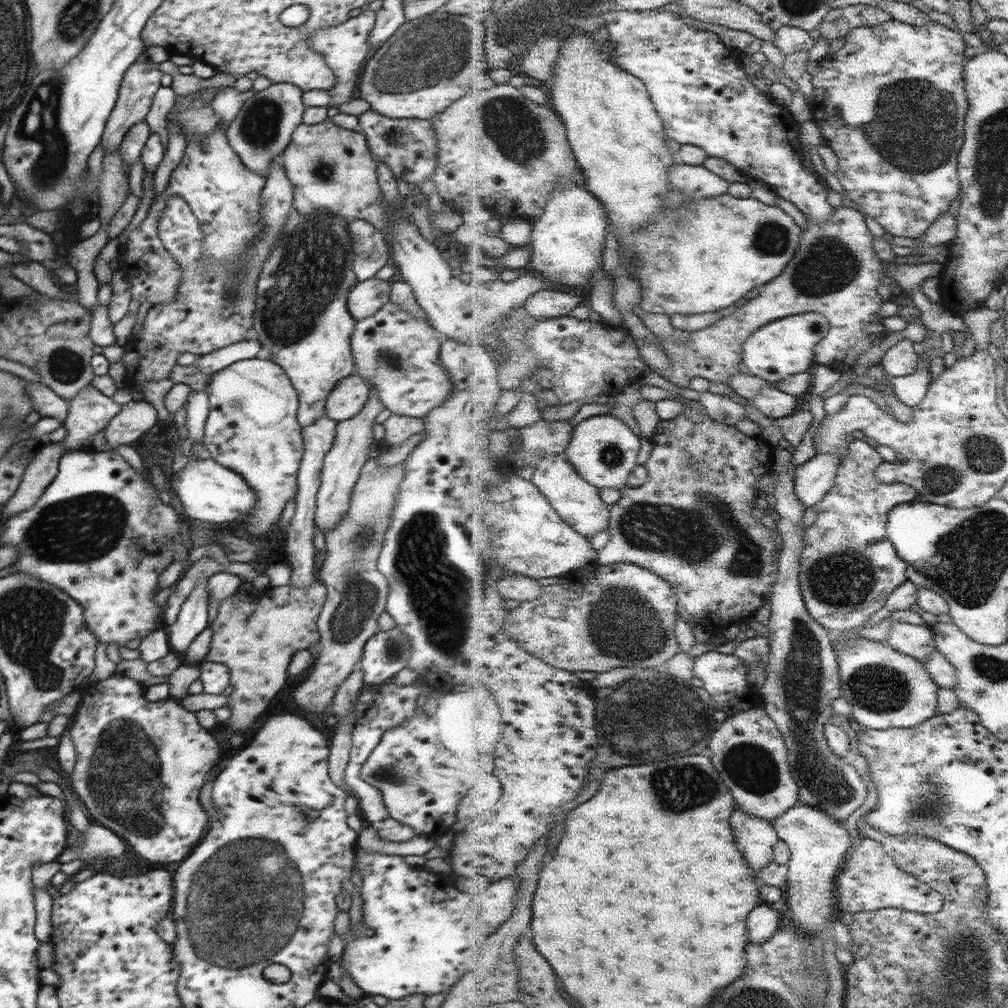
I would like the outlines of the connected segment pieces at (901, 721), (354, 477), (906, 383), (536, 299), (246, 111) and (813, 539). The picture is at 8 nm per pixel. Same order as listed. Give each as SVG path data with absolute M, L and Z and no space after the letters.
M870 638L850 640L839 656L845 686L843 696L852 704L853 720L859 724L875 730L911 728L934 717L938 686L928 676L929 670L922 661L889 642Z
M370 386L370 398L366 400L364 408L356 416L352 416L350 420L337 422L333 447L324 457L320 488L316 495L314 526L321 530L324 535L328 534L330 530L334 530L340 520L344 518L346 511L350 509L352 490L360 478L362 466L371 458L368 452L370 452L370 445L375 441L372 435L372 426L376 422L376 416L385 408L382 400L378 398L376 388Z
M926 355L920 359L917 371L908 376L893 378L895 394L910 406L920 404L928 392L931 377L928 371L929 363L926 361Z
M542 290L532 296L525 308L533 317L533 322L548 318L562 317L570 314L576 306L582 304L584 298L570 292L555 292L554 290Z
M272 83L268 88L256 91L252 98L244 102L236 118L226 128L228 144L252 172L266 177L270 172L270 164L279 160L290 144L292 133L303 123L303 114L307 107L302 103L303 93L294 84Z
M856 439L854 444L850 446L850 452L851 453L848 457L846 457L844 462L840 465L838 478L836 480L836 484L834 484L834 488L828 492L823 502L820 502L820 504L815 507L819 511L820 516L818 516L818 520L807 529L806 546L801 556L801 583L805 592L807 606L810 609L812 616L814 616L814 618L818 620L822 626L826 626L826 628L835 635L859 630L868 622L868 620L870 620L870 618L872 618L872 616L874 616L874 614L878 614L878 612L887 605L890 595L892 595L896 589L900 588L902 584L908 581L910 563L907 563L906 560L899 555L894 541L889 537L889 522L890 513L892 513L896 506L906 502L913 502L914 498L916 498L916 489L914 486L906 483L886 484L882 481L882 479L878 478L877 470L881 467L881 464L884 464L884 456L880 454L874 446L870 446L866 440Z

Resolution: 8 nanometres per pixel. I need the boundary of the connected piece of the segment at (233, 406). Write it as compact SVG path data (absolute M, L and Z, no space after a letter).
M252 358L230 364L227 368L212 374L207 382L209 396L209 414L202 439L206 450L218 464L238 472L256 494L253 510L244 515L232 528L244 530L250 538L264 538L275 527L285 510L286 504L293 500L298 492L297 474L304 454L302 438L303 426L298 423L297 410L299 396L284 370L271 360Z

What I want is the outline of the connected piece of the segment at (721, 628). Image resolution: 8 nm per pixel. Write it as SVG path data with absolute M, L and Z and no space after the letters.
M686 404L686 410L684 410L684 414L678 417L676 420L663 420L658 428L656 429L656 433L651 438L652 443L654 444L654 449L651 454L651 457L647 460L645 465L649 470L649 480L644 484L644 486L640 486L638 488L628 487L623 489L623 497L621 502L618 502L616 505L612 506L611 510L611 531L613 534L612 540L610 544L599 552L598 562L608 565L617 565L618 563L634 563L639 564L640 566L644 566L644 568L649 568L652 572L658 573L660 576L666 578L674 585L674 590L678 593L680 597L679 602L679 614L681 618L686 618L686 620L690 620L692 623L702 624L702 626L706 626L708 631L710 631L714 636L724 635L724 632L728 630L728 628L732 628L732 626L745 626L747 623L756 615L760 608L764 608L764 606L768 606L768 604L772 603L772 598L774 598L774 590L776 589L776 584L778 584L778 578L780 575L780 566L781 559L778 556L781 554L780 546L778 546L778 542L776 542L776 531L772 530L772 528L768 528L761 519L754 516L754 508L756 508L756 494L758 494L758 490L760 490L760 480L764 478L764 474L775 472L774 469L774 448L765 440L762 436L748 436L748 434L744 434L736 428L735 425L728 425L723 423L722 421L717 421L714 417L708 414L701 414L700 411L694 409L693 407Z

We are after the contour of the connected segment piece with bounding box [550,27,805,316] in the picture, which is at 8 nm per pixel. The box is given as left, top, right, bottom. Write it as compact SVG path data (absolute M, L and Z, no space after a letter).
M577 27L564 39L564 48L562 56L558 58L558 68L556 68L556 78L551 83L550 88L551 104L556 108L558 114L565 120L569 132L569 139L573 144L573 148L577 154L578 162L580 162L584 172L587 175L588 188L604 202L608 214L610 214L611 230L621 239L626 257L633 259L635 267L632 272L637 275L639 282L643 289L642 308L646 312L664 313L670 316L674 314L704 314L704 312L714 312L714 310L724 310L730 308L732 304L739 304L745 302L745 296L748 292L752 292L754 288L762 285L768 285L772 280L777 279L778 276L784 274L789 265L794 261L794 258L801 250L805 232L800 225L796 223L794 216L788 214L784 208L780 206L772 206L766 204L759 198L741 199L732 196L732 194L724 193L719 197L706 197L692 203L685 201L681 207L668 208L668 196L672 192L672 181L670 181L670 172L674 164L680 162L679 154L674 153L672 148L666 142L667 132L665 127L665 120L660 115L657 105L653 101L648 85L642 78L632 74L632 72L622 68L620 64L610 60L610 54L605 55L600 46L594 44L594 34L586 32L582 28Z

